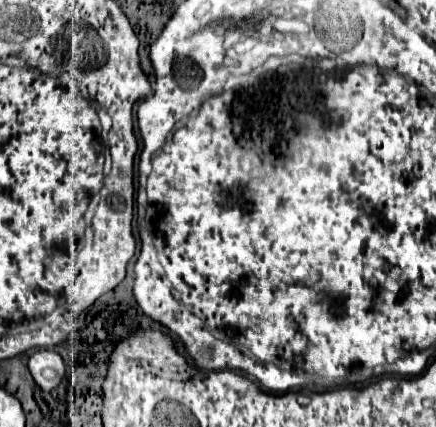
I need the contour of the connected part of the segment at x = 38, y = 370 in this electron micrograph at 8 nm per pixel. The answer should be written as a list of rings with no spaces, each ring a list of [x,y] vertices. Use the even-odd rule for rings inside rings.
[[[37,350],[29,356],[29,370],[37,386],[43,390],[53,390],[65,378],[65,362],[55,350]],[[45,370],[53,370],[55,378],[47,378]]]

